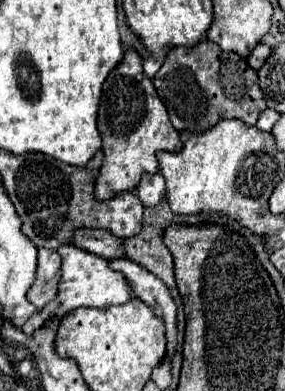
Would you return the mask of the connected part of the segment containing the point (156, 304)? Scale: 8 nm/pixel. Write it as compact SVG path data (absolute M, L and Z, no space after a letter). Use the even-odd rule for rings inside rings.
M129 258L111 260L113 270L121 270L129 284L135 290L135 296L143 300L157 318L165 322L165 338L167 338L167 354L165 358L171 360L177 348L177 308L169 294L169 288L153 274L149 274L143 266L131 262Z

